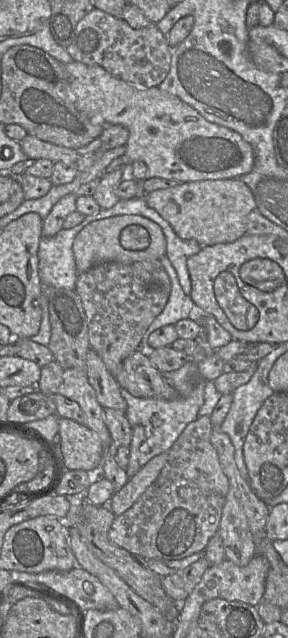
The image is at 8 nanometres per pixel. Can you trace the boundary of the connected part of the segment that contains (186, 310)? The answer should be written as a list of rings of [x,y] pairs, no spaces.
[[[167,255],[161,257],[160,259],[166,273],[168,274],[171,281],[171,291],[169,295],[169,299],[163,311],[153,320],[148,329],[146,330],[143,339],[141,341],[139,351],[143,354],[147,354],[146,352],[148,347],[148,339],[150,335],[158,328],[163,327],[165,325],[175,325],[178,321],[186,318],[190,318],[194,321],[200,323],[200,319],[203,314],[197,311],[197,307],[192,301],[189,295],[186,295],[179,283],[179,279],[174,269],[173,265],[169,261]]]

